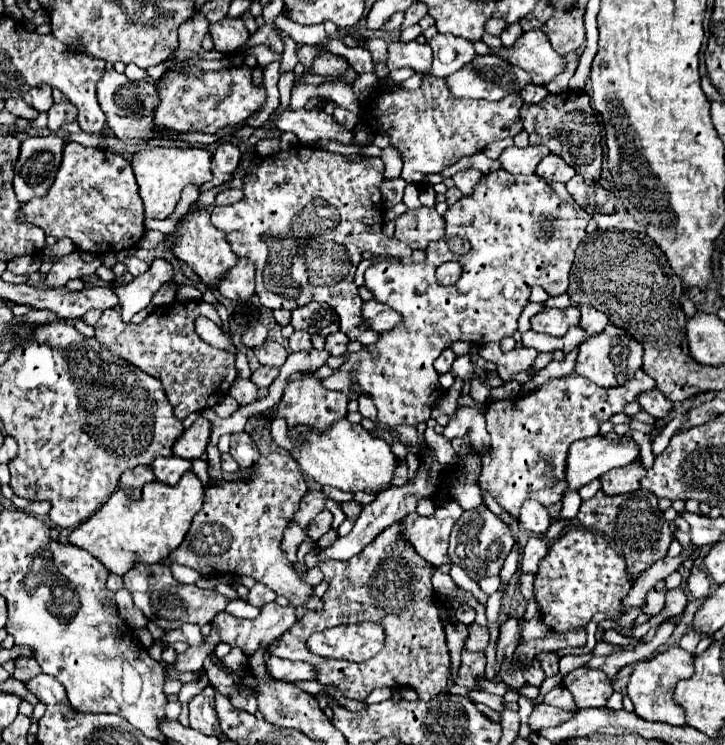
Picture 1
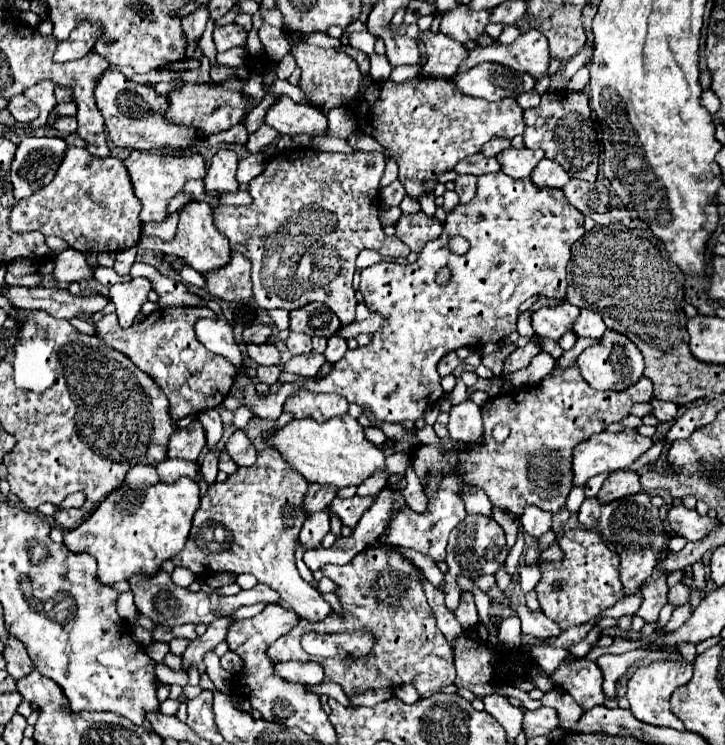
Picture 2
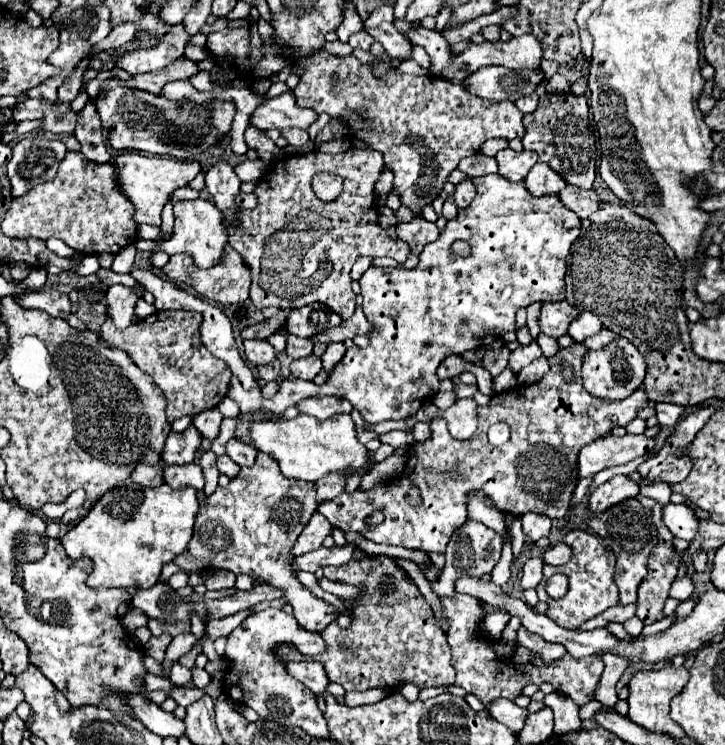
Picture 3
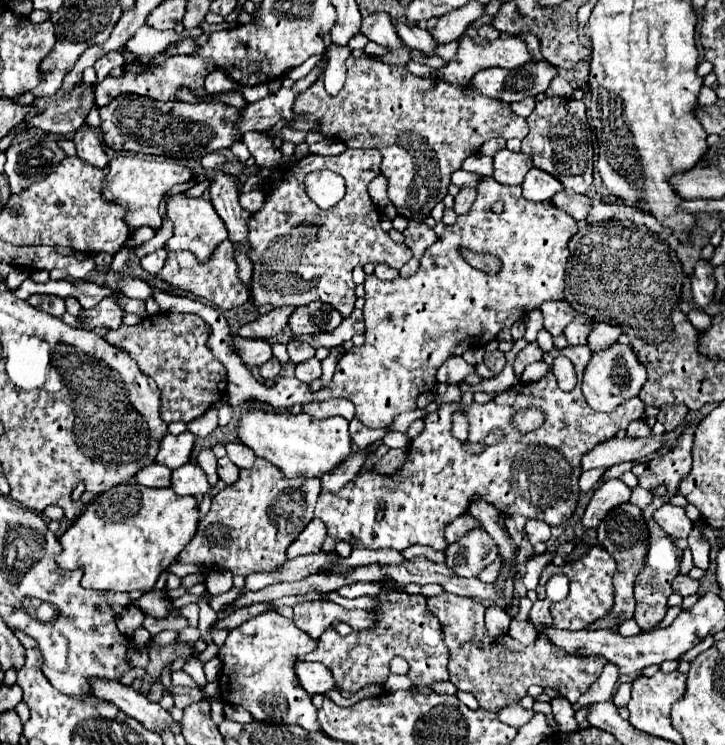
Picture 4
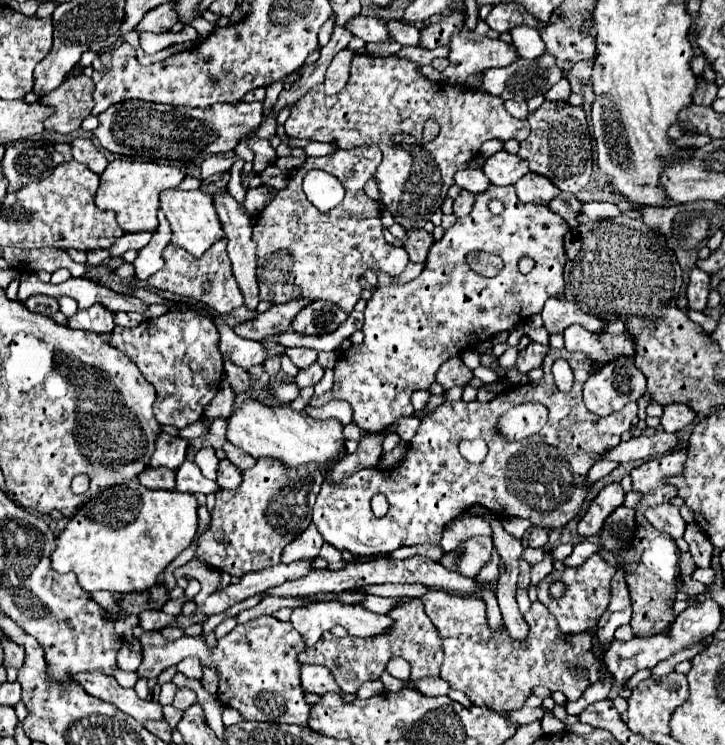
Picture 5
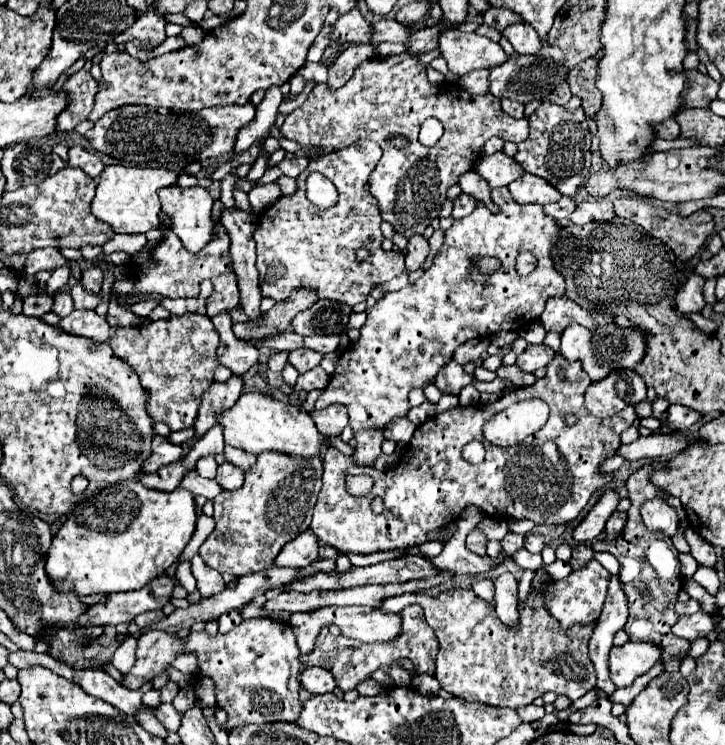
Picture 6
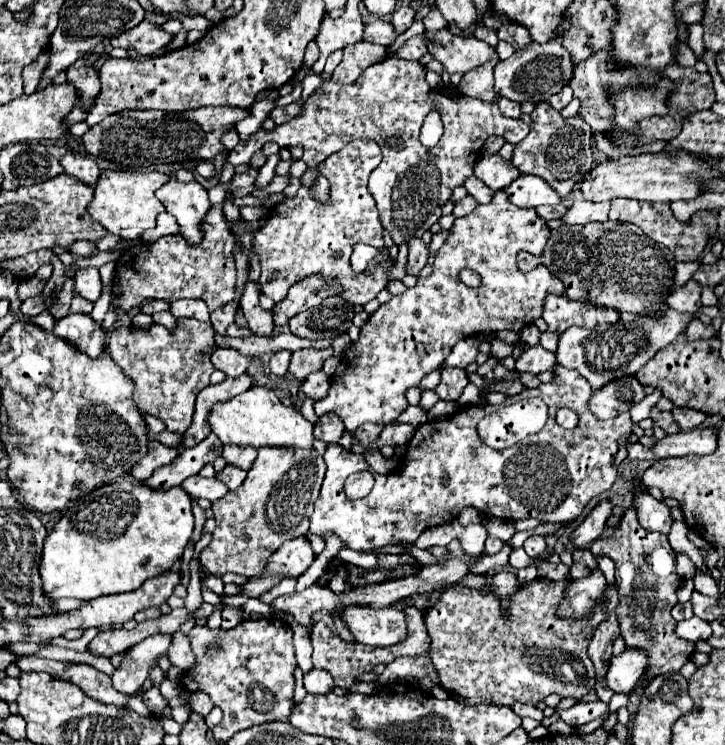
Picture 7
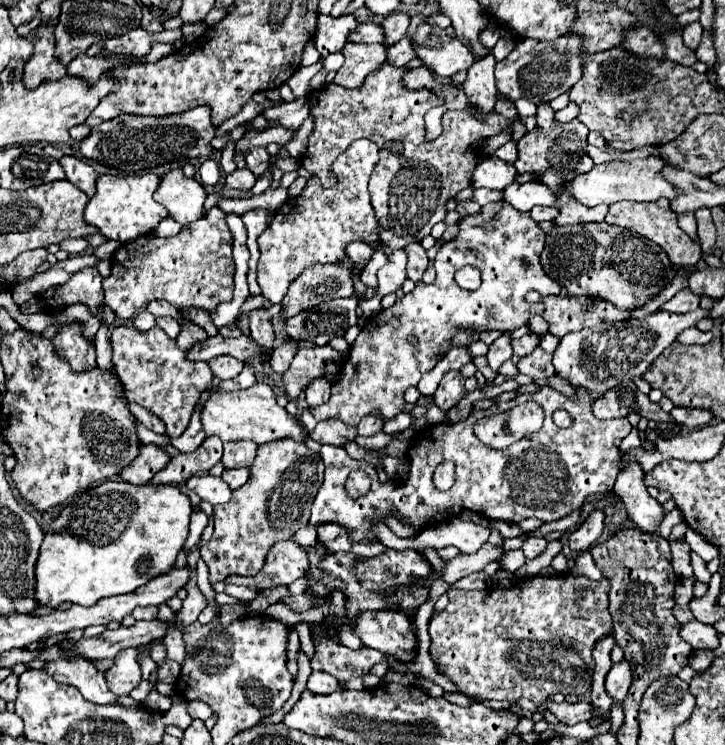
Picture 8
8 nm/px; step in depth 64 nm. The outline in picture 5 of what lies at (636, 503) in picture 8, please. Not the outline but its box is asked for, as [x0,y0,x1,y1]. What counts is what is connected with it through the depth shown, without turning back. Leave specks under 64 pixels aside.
[646,504,686,540]

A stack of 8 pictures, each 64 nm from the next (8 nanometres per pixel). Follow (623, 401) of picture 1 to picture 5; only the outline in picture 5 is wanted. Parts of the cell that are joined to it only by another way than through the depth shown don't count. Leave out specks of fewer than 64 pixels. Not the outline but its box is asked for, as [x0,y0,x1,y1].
[312,348,638,556]

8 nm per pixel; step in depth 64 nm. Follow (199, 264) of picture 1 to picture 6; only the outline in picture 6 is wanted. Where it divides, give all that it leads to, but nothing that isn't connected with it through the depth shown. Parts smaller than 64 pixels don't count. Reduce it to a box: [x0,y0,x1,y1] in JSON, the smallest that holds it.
[158,186,216,252]

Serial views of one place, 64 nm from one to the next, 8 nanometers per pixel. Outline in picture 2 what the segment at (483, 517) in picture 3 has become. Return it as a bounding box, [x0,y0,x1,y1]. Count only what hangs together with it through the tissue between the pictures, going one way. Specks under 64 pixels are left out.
[460,486,492,516]

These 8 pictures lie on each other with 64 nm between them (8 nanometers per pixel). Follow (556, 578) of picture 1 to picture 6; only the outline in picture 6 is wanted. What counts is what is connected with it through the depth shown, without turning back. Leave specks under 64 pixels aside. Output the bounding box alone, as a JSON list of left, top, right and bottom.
[542,560,610,630]

